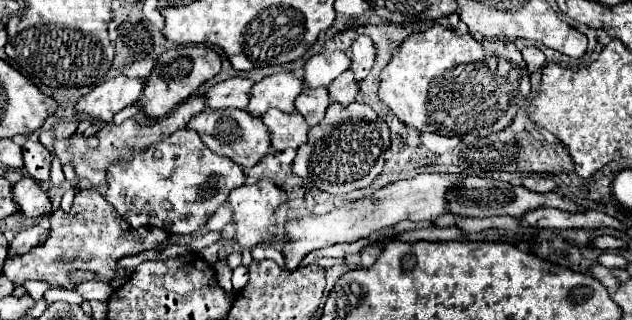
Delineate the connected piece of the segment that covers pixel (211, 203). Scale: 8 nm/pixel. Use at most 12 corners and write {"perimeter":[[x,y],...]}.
{"perimeter":[[179,129],[107,169],[131,225],[187,235],[245,183]]}

